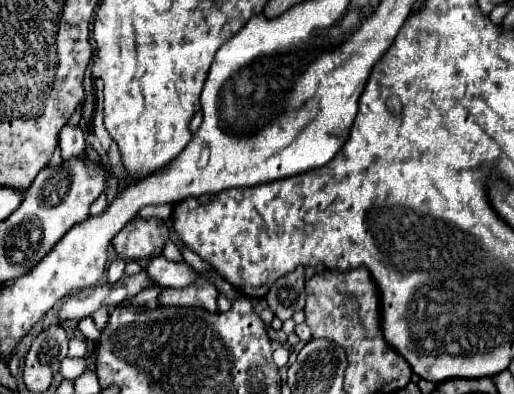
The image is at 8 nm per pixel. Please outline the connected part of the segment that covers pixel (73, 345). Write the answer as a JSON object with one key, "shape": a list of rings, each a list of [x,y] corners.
{"shape":[[[73,337],[69,341],[69,355],[71,357],[85,357],[87,355],[87,341],[83,337]]]}

